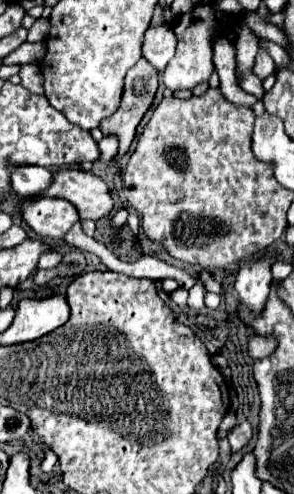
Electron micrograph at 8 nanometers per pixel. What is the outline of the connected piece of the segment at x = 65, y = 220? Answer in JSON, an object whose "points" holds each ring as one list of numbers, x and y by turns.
{"points":[[43,197,41,201,17,205,17,211,21,213,21,221,25,221,37,235,53,239,63,239,79,221,75,207,63,199]]}

